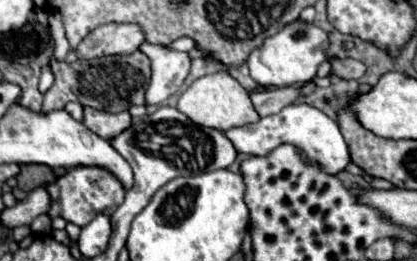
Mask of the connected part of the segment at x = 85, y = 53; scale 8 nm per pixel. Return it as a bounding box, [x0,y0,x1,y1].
[77,23,145,59]

